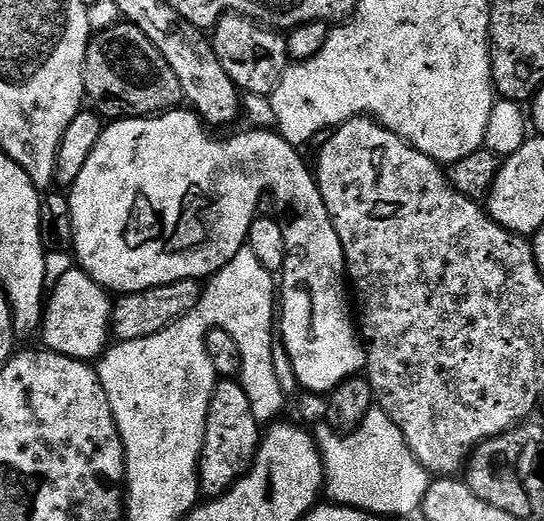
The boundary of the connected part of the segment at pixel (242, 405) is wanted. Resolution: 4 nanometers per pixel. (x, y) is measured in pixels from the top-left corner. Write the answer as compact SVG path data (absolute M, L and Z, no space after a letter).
M236 380L217 381L206 416L206 432L200 453L200 493L205 499L225 494L239 478L244 477L256 460L256 451L262 441L262 426L256 421L250 396Z

